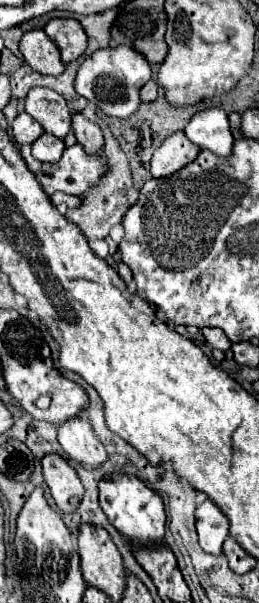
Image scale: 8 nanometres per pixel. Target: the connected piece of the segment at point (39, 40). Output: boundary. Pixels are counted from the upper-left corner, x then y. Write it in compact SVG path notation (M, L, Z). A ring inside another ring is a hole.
M43 30L25 32L19 42L19 50L23 54L23 60L43 76L59 76L65 70L59 48L49 40Z

